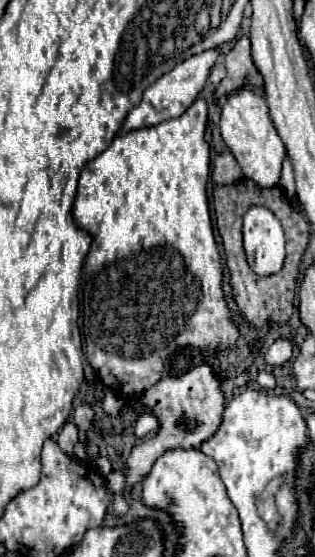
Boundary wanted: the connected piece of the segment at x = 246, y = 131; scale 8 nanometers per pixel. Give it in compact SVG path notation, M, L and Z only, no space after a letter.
M241 89L243 93L229 95L223 109L221 109L221 137L225 145L235 155L237 163L243 169L243 175L251 179L255 185L263 189L271 189L279 185L281 179L281 165L285 159L285 147L269 119L267 103L259 93L253 93L253 89Z

